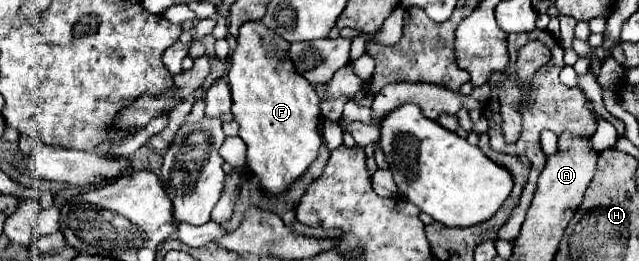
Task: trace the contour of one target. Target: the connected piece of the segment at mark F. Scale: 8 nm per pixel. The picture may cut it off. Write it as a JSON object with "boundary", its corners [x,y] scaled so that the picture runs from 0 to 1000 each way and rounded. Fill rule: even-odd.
{"boundary":[[[408,77],[383,84],[374,107],[371,176],[358,238],[365,452],[377,483],[374,521],[387,552],[387,644],[405,682],[418,743],[437,751],[496,605],[502,559],[496,506],[502,383],[493,337],[465,284],[452,222],[452,161]]]}

